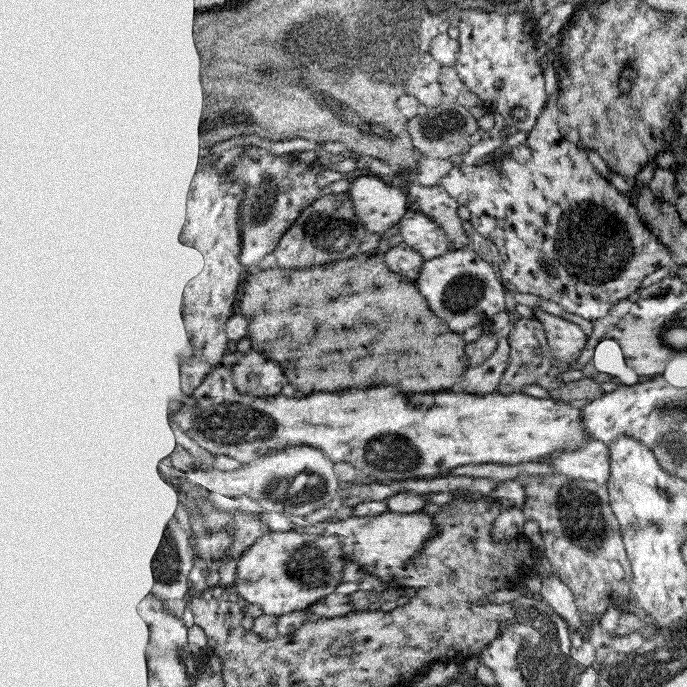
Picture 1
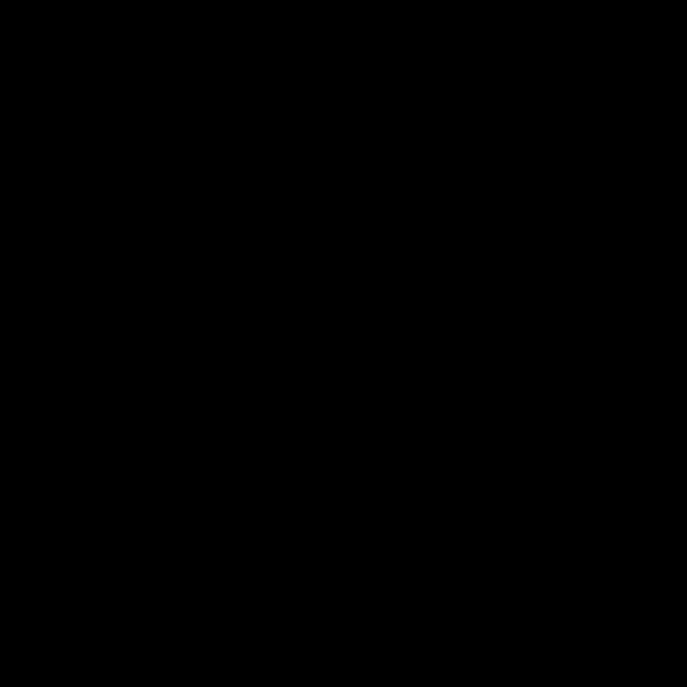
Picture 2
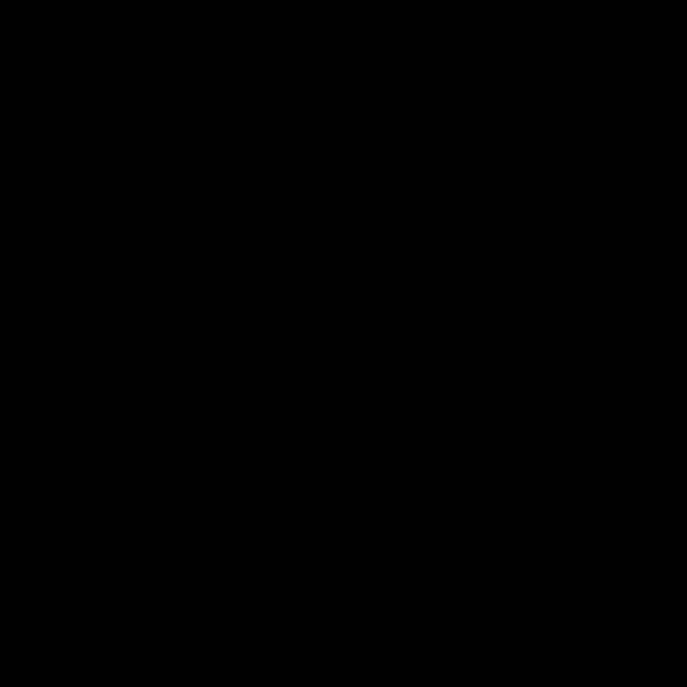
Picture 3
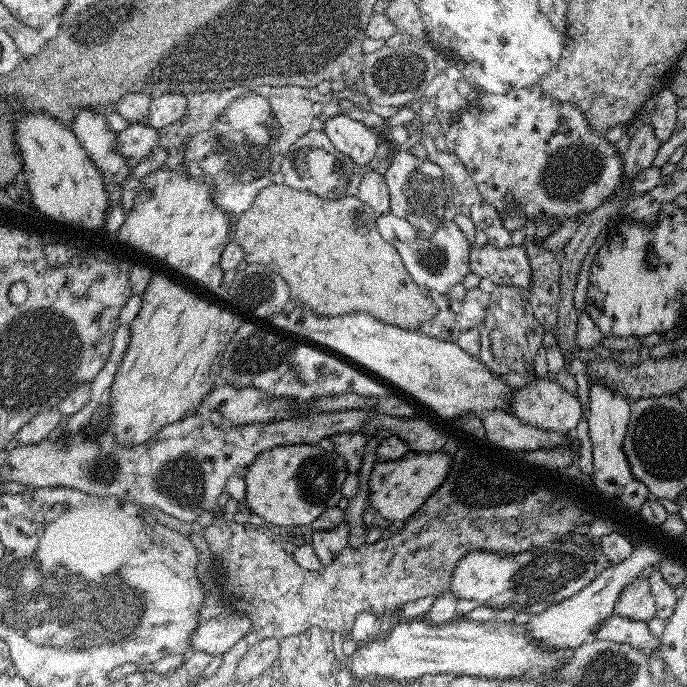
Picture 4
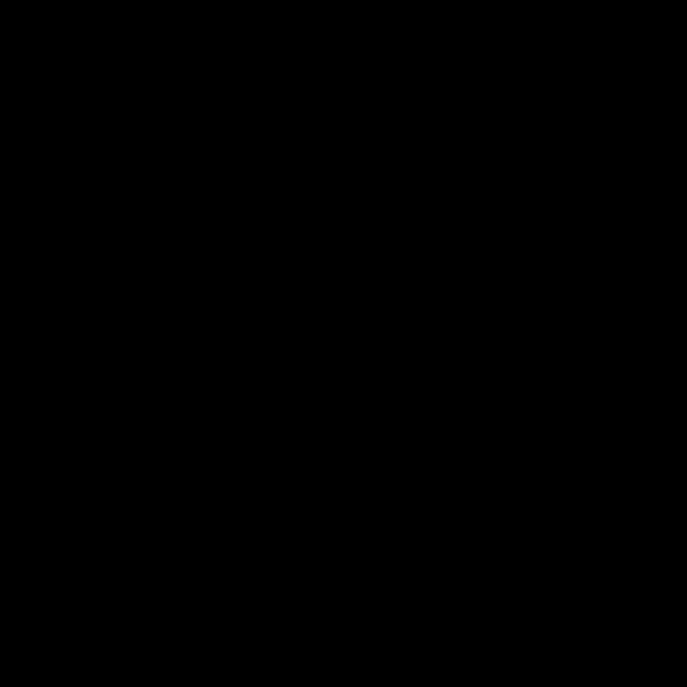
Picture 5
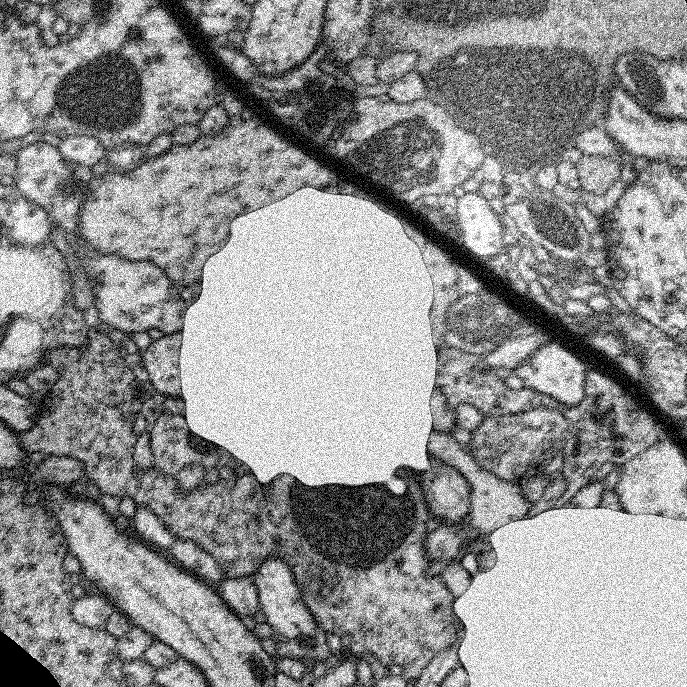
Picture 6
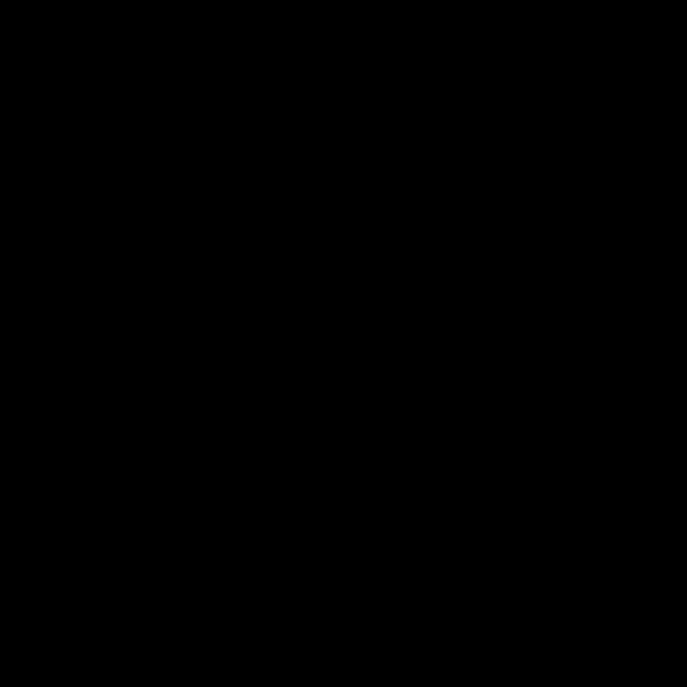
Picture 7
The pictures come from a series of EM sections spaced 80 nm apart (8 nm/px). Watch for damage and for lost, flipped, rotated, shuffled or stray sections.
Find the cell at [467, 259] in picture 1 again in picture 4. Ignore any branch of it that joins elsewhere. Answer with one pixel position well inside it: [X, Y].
[434, 264]

